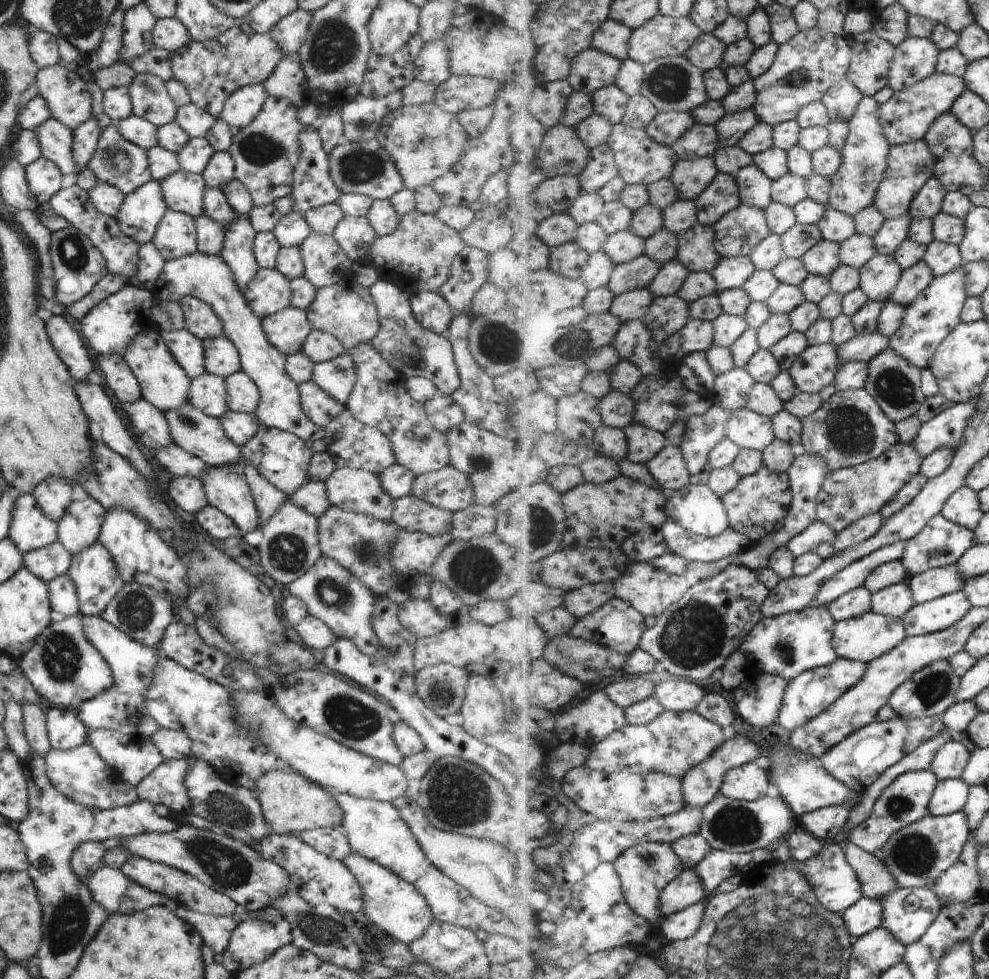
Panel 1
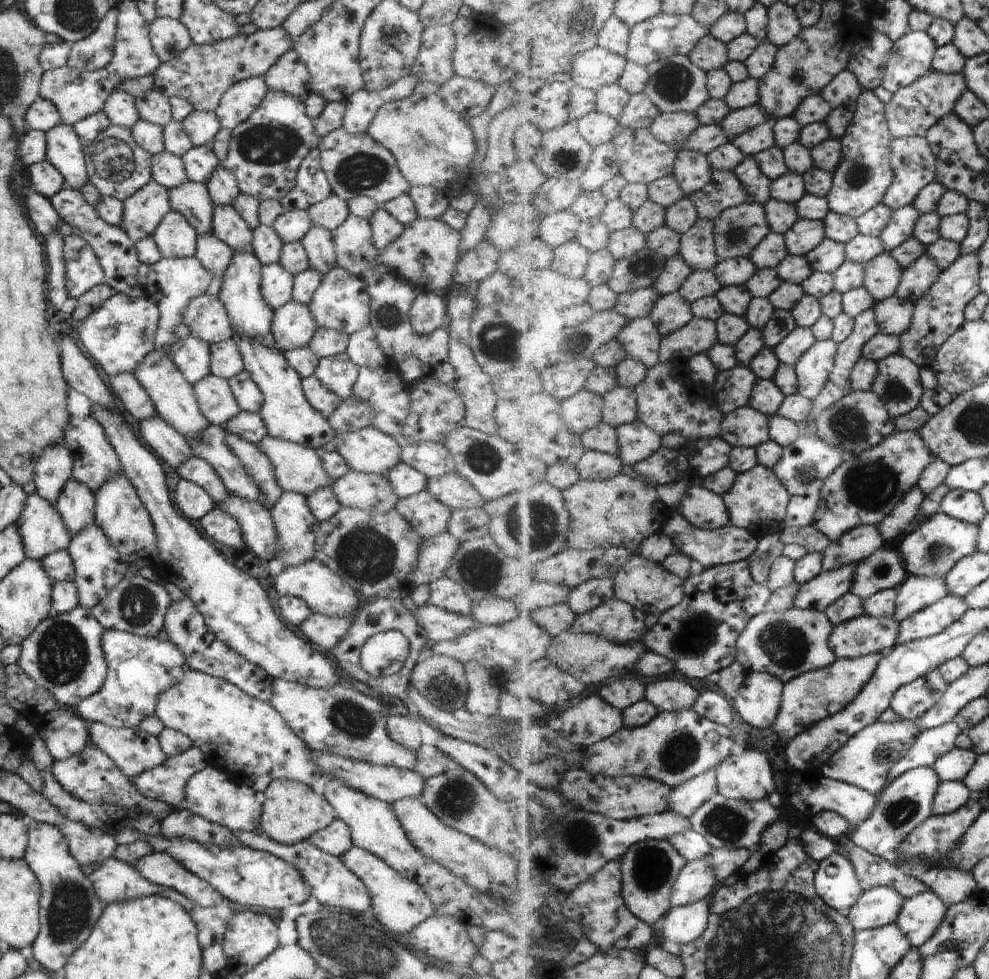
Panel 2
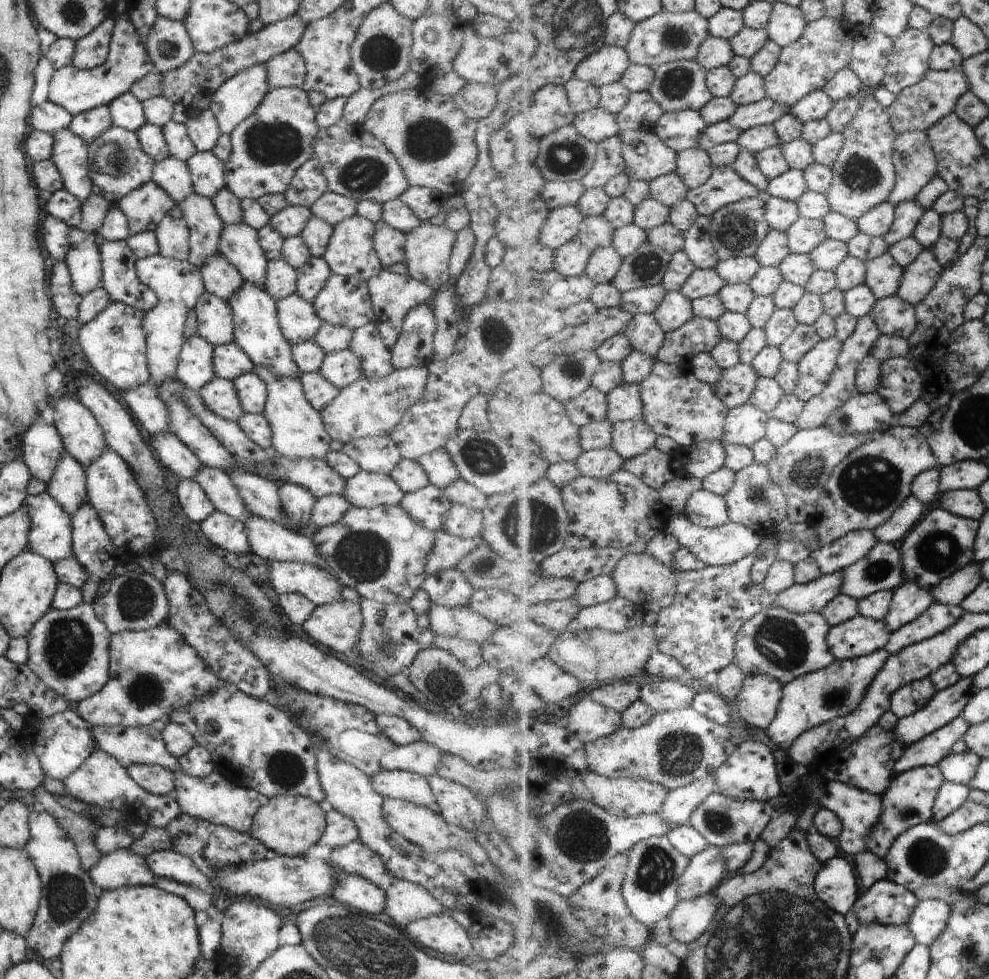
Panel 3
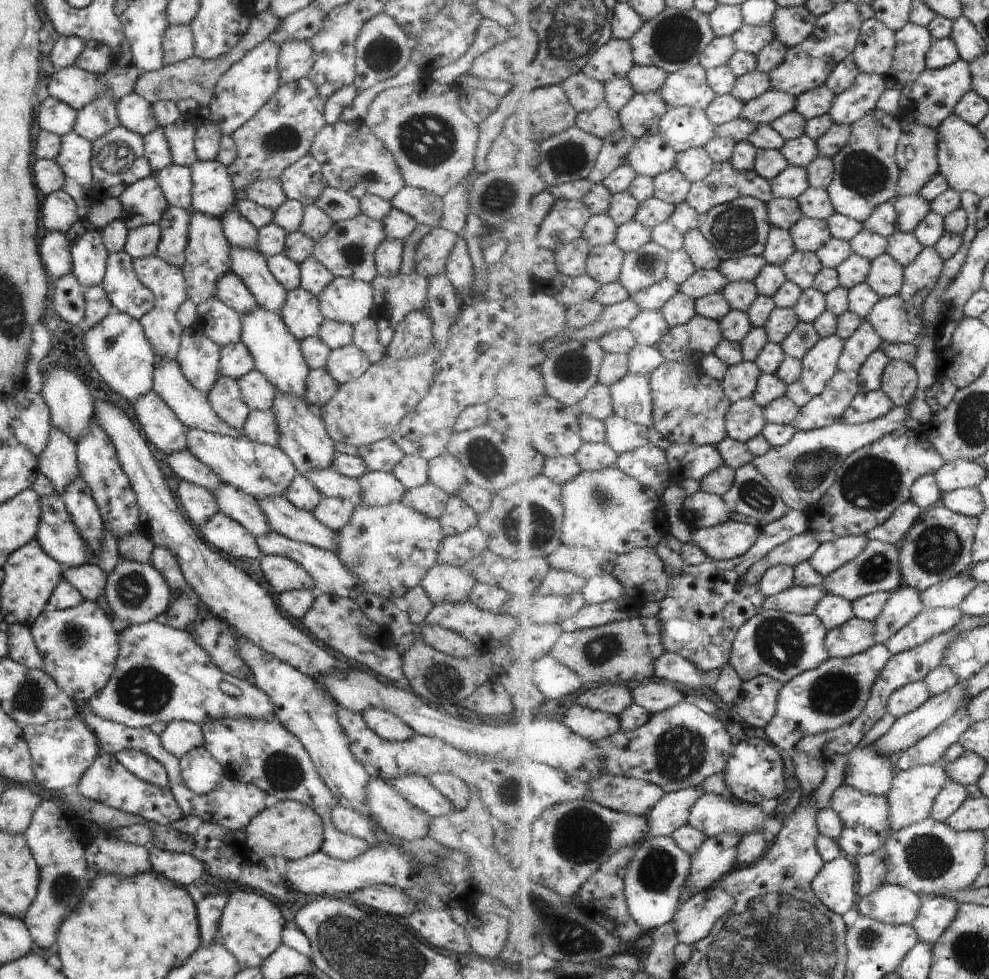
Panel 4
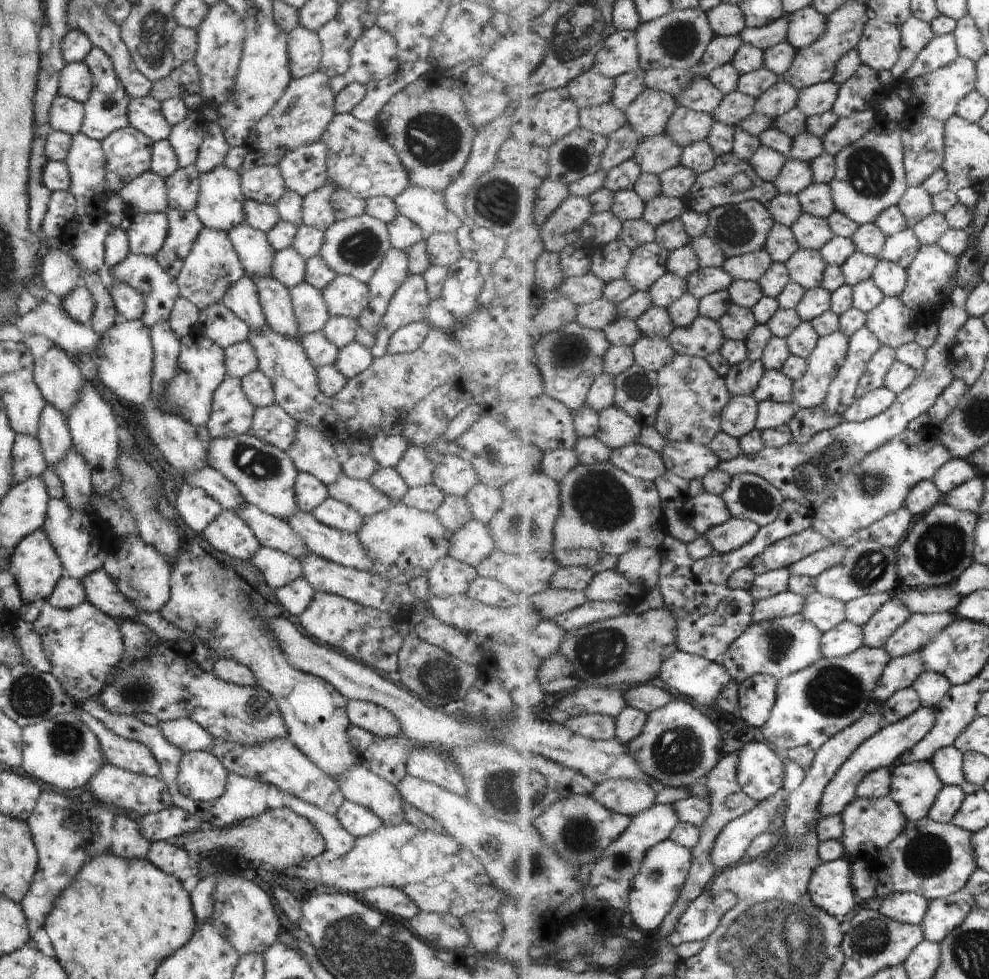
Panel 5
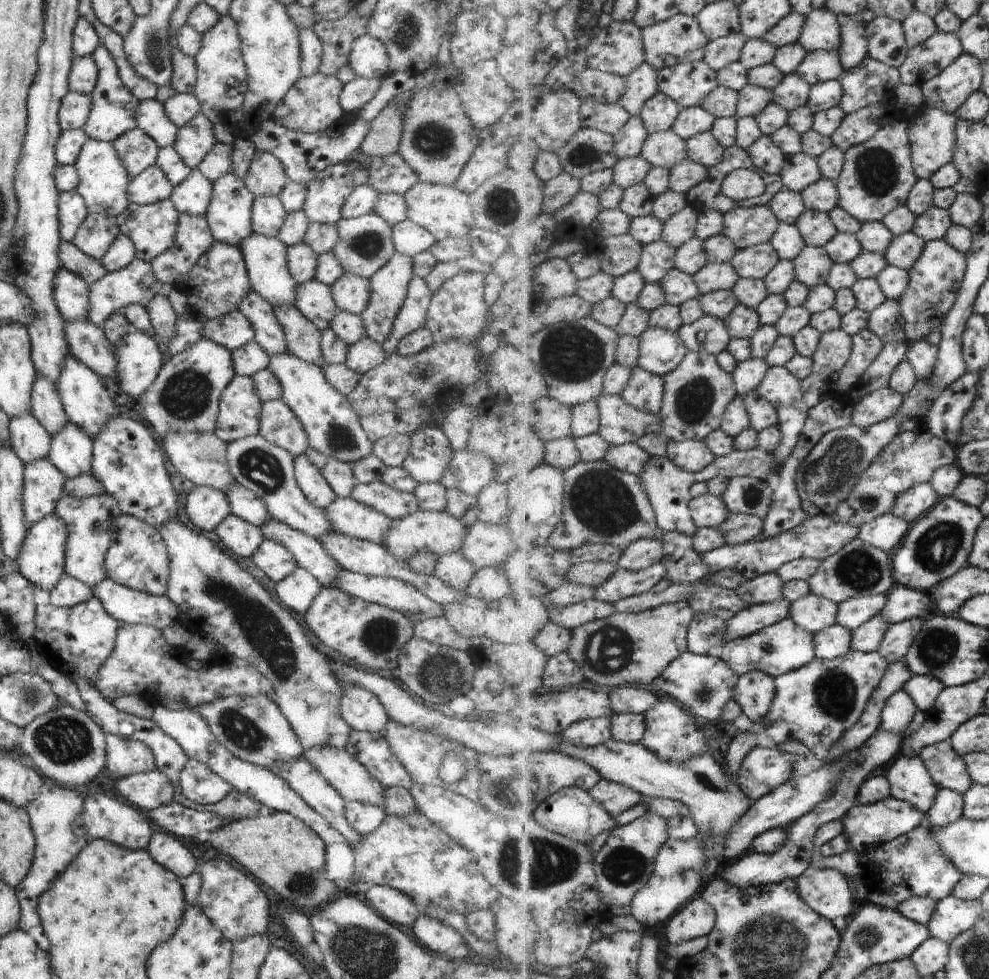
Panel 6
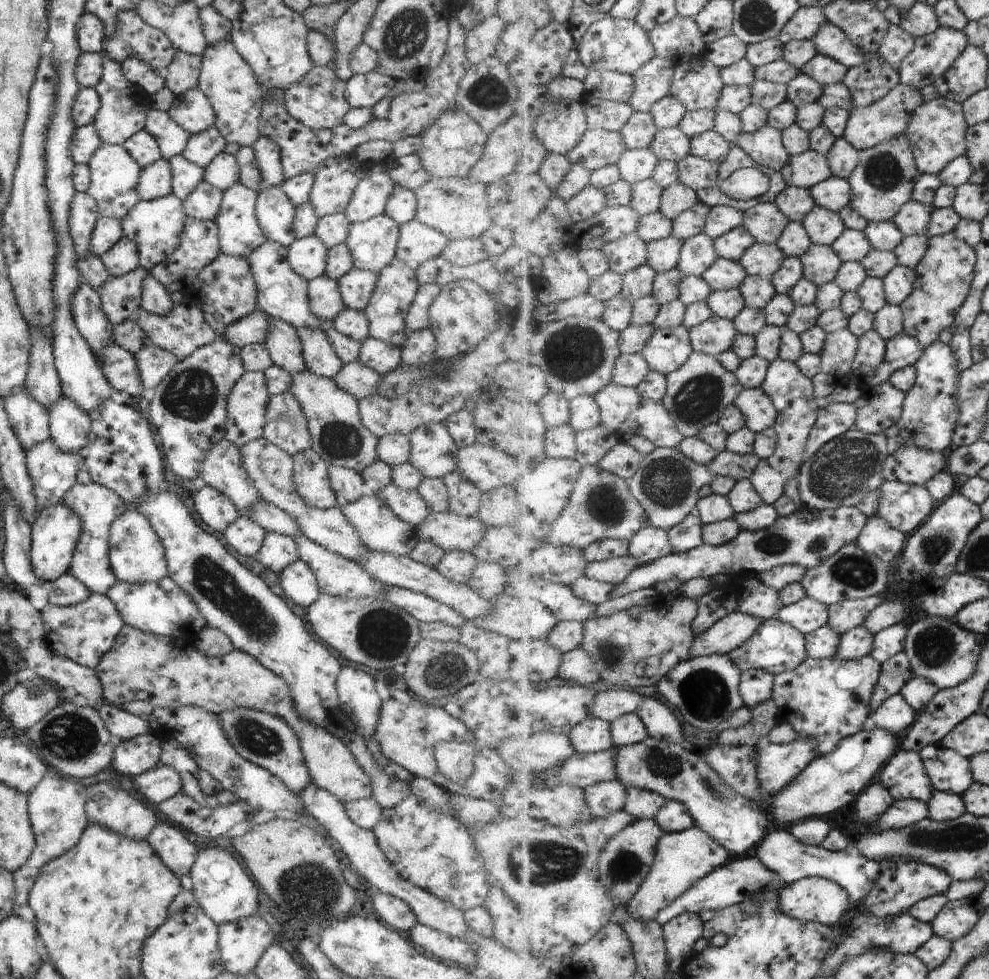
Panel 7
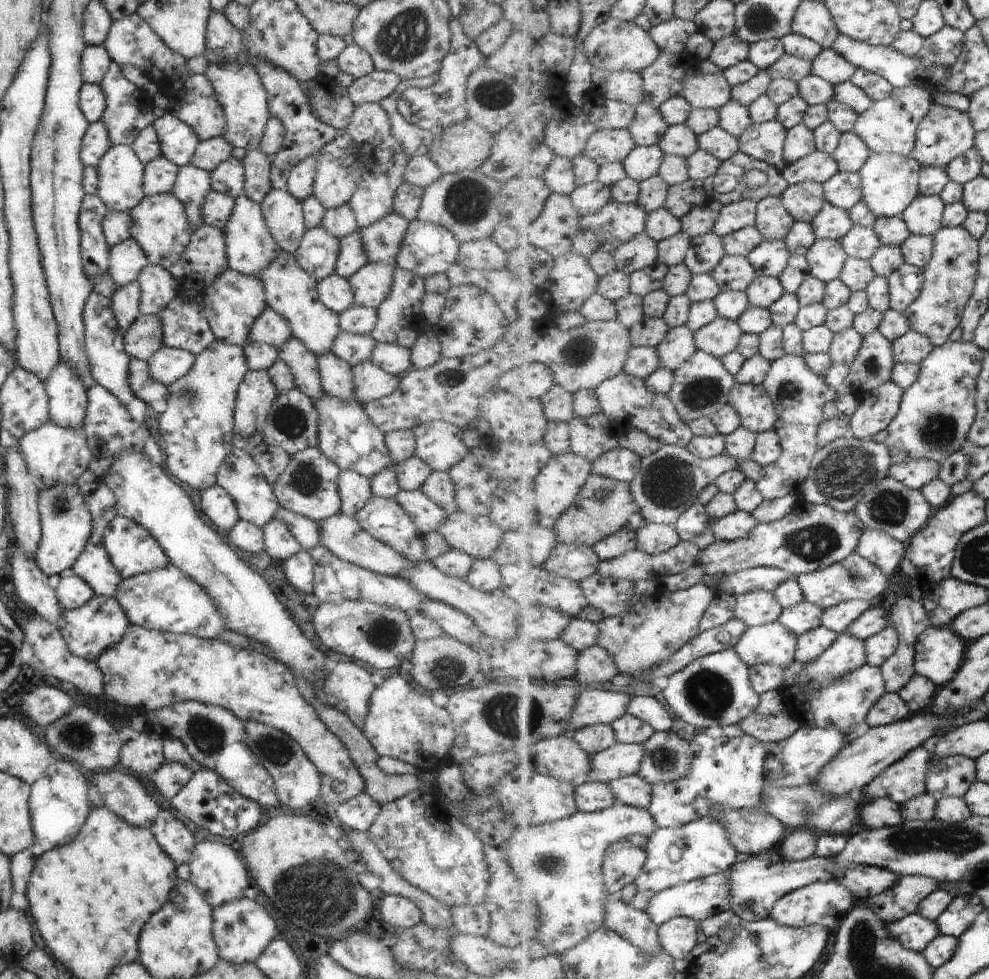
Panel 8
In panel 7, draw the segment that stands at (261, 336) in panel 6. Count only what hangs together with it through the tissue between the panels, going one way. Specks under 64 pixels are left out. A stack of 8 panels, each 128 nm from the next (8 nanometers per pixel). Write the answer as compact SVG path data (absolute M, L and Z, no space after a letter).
M268 317L268 330L263 344L274 366L289 375L306 370L296 330L285 322Z

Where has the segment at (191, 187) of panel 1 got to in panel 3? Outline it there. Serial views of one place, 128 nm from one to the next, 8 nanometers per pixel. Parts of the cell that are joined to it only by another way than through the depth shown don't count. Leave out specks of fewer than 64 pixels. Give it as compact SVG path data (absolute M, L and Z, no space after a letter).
M189 192L187 198L177 202L177 208L189 232L189 258L187 261L197 266L205 258L218 254L219 232L222 222L210 200L201 194Z

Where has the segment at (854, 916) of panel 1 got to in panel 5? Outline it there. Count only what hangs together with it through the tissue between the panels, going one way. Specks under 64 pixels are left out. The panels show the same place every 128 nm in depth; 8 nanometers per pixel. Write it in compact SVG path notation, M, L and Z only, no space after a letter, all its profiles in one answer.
M897 892L887 898L875 896L864 906L881 912L887 918L897 919L897 922L922 925L929 910L930 900L924 895L911 892Z

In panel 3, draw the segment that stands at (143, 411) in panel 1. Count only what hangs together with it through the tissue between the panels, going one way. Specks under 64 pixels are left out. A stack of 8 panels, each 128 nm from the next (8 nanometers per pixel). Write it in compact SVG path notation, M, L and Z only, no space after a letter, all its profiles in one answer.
M173 433L153 434L148 443L153 446L161 464L179 478L191 480L195 472L199 472L199 459Z

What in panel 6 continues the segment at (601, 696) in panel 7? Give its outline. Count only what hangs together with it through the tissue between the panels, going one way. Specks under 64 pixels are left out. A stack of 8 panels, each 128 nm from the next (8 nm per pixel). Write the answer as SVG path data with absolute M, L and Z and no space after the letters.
M637 686L612 688L609 692L614 715L621 713L645 714L659 702L657 694Z

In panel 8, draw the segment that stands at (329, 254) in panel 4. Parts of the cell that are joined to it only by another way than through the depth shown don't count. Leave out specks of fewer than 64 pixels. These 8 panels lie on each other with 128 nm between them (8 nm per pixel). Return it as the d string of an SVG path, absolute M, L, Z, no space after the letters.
M391 213L359 230L367 263L394 265L408 225L409 221L405 221L405 218Z

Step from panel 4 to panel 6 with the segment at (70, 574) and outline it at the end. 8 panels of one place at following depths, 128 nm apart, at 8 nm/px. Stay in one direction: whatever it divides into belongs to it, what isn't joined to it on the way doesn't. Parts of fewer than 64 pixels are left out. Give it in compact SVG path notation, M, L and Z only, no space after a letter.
M105 577L90 589L91 597L101 602L103 610L120 623L145 624L155 630L177 623L177 606L167 596L153 596L125 588Z

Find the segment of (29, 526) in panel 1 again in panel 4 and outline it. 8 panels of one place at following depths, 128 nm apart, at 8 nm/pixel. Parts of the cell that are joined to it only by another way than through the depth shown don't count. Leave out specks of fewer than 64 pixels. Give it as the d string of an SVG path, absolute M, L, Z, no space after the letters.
M53 494L38 499L41 514L34 539L41 552L67 568L87 563L91 552L73 526L61 499Z

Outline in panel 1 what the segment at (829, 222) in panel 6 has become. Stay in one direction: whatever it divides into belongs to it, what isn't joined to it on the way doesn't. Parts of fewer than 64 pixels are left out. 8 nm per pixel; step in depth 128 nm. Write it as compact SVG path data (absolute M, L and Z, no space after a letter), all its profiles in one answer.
M797 222L782 236L783 250L787 257L801 259L822 239L819 225L811 226Z

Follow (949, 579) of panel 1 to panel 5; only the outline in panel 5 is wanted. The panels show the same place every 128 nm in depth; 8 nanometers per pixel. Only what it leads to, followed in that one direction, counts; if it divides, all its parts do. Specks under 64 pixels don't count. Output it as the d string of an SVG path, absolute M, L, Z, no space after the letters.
M893 597L872 616L864 626L864 646L881 648L903 624L913 616L911 608Z

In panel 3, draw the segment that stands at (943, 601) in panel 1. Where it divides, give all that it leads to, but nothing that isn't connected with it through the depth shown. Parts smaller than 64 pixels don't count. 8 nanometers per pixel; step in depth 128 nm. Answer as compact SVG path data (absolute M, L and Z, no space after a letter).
M935 601L927 612L917 620L902 626L892 633L889 644L885 646L890 654L899 654L901 650L921 641L933 638L937 634L946 632L964 616L962 605L943 604Z

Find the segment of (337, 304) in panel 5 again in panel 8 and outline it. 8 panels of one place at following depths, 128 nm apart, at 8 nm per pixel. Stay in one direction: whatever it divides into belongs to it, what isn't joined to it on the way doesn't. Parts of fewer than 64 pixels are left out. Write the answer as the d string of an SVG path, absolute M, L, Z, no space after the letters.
M366 263L346 280L353 292L353 304L375 309L388 296L394 265Z

